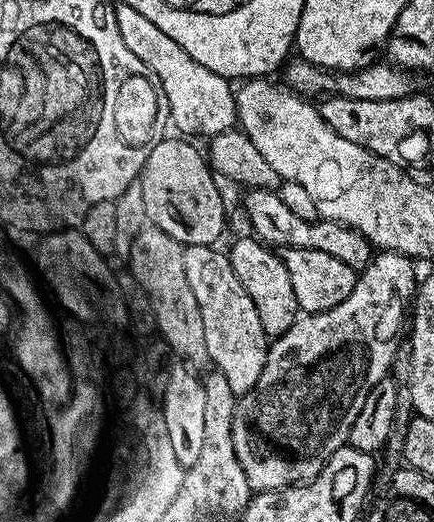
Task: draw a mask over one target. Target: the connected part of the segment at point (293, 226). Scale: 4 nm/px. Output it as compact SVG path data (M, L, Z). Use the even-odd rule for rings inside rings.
M249 189L243 197L243 213L249 216L249 225L254 229L250 230L271 247L280 247L285 251L289 248L309 248L311 253L323 253L339 259L354 271L361 271L375 256L373 246L359 230L338 221L299 219L299 215L292 213L287 203L283 203L280 195L271 189Z

